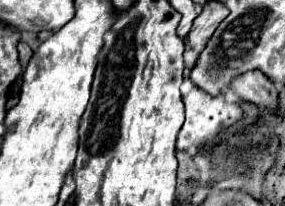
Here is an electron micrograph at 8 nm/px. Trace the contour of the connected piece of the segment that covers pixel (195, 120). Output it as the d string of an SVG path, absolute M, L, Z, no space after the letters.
M193 88L183 96L185 104L185 124L179 130L176 140L177 150L195 150L215 138L223 128L235 124L241 118L239 104L231 104L223 94L209 98L201 90Z

